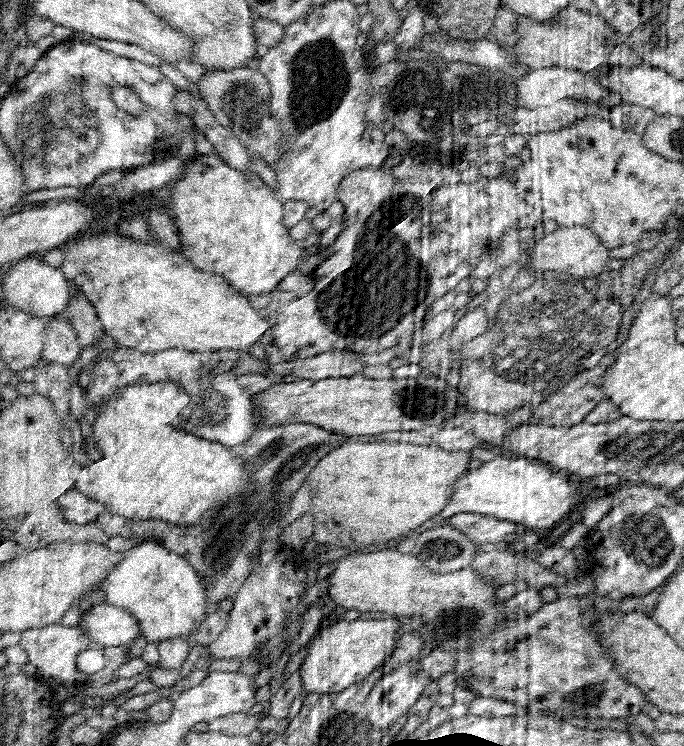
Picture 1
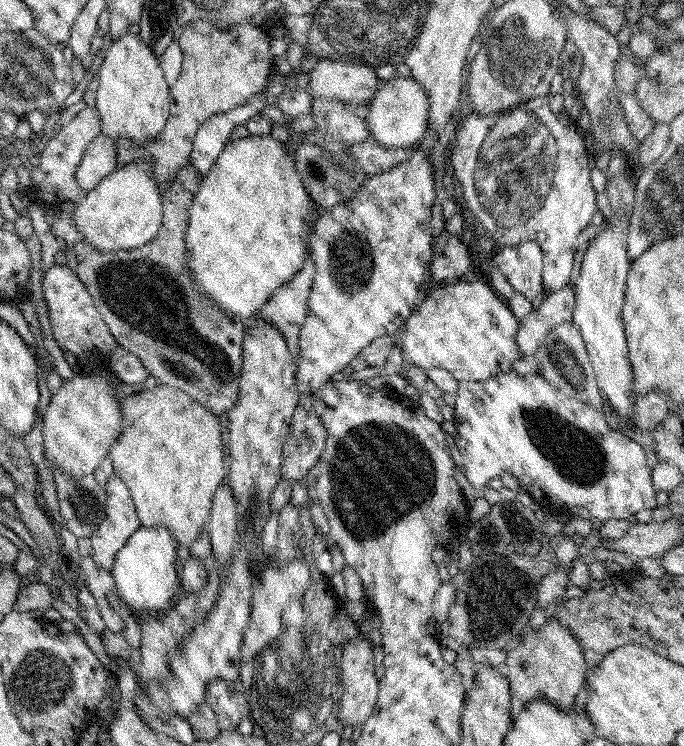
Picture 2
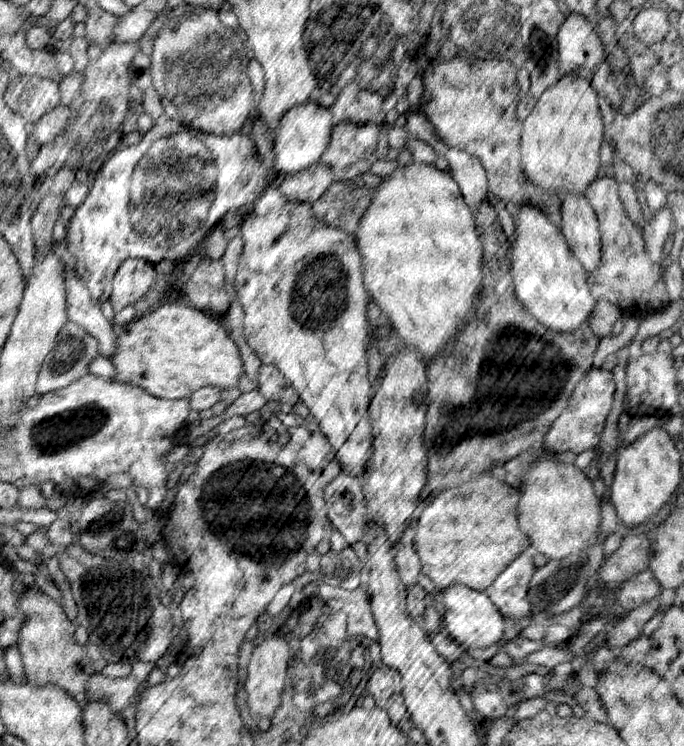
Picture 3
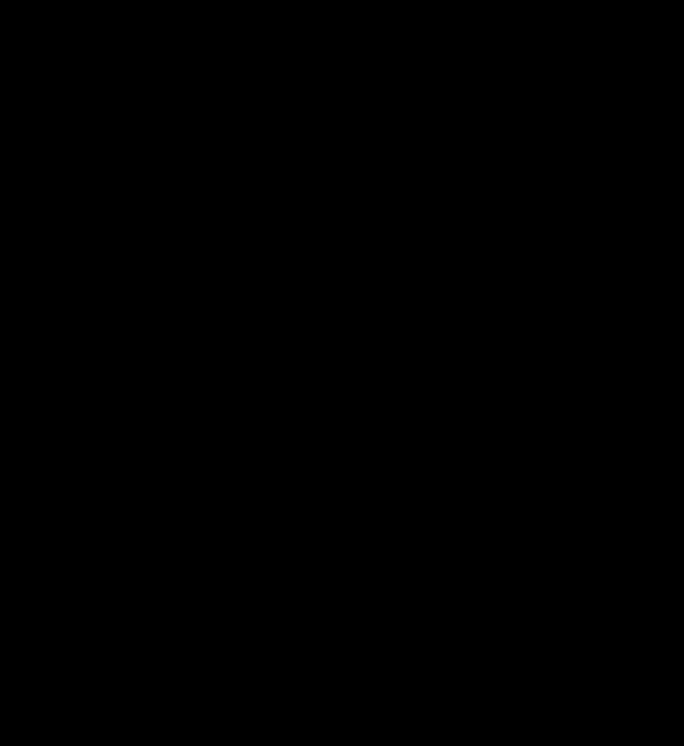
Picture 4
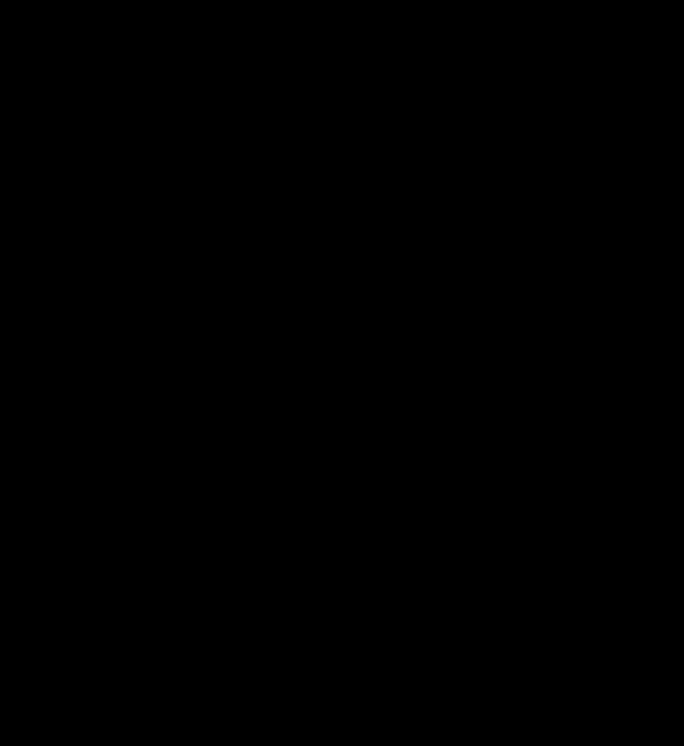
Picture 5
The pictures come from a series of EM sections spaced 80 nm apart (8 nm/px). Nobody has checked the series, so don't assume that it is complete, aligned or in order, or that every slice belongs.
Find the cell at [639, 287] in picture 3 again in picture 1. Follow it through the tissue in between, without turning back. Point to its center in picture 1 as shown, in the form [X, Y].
[54, 649]

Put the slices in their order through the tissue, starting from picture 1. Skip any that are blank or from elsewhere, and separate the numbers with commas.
1, 2, 3

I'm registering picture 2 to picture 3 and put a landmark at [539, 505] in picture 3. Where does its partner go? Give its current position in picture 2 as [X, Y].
[110, 411]

